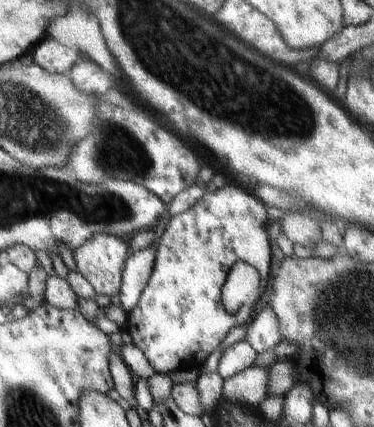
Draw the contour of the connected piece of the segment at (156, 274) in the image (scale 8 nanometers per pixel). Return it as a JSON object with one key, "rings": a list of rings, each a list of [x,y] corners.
{"rings":[[[228,184],[213,193],[206,192],[184,213],[169,217],[165,233],[155,249],[153,273],[141,293],[139,303],[129,311],[124,328],[133,338],[131,349],[142,352],[156,373],[166,374],[187,369],[199,371],[207,357],[220,347],[233,327],[248,323],[253,309],[241,307],[237,313],[225,311],[221,303],[221,289],[226,283],[229,271],[239,261],[255,267],[261,275],[261,281],[268,283],[272,257],[268,231],[270,224],[267,209],[262,201],[255,195]]]}

